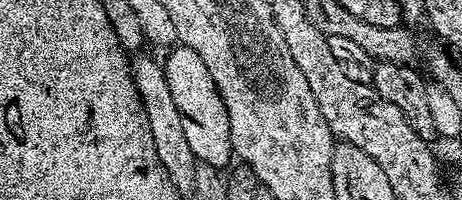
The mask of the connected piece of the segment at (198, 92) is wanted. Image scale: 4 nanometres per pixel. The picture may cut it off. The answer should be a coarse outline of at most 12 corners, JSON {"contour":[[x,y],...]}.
{"contour":[[178,43],[163,57],[187,144],[228,166],[227,107],[203,58]]}

